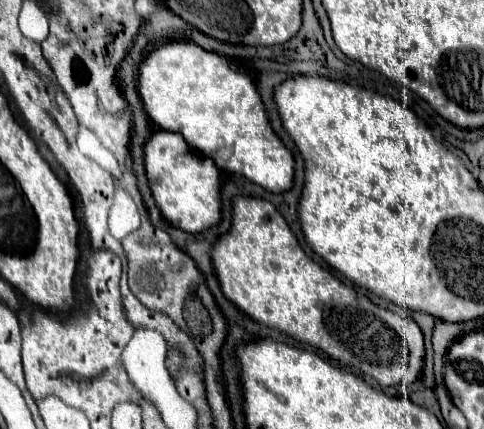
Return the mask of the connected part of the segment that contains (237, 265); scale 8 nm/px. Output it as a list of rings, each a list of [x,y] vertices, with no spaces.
[[[236,197],[232,199],[232,225],[230,231],[216,241],[212,247],[212,265],[216,271],[216,277],[220,281],[222,293],[246,315],[250,315],[254,321],[274,327],[282,333],[288,333],[290,337],[308,343],[332,359],[354,367],[362,371],[364,375],[370,375],[376,379],[382,387],[390,385],[402,385],[402,383],[414,383],[420,375],[422,363],[424,363],[424,339],[422,331],[396,331],[396,327],[416,327],[412,319],[406,319],[398,313],[392,313],[388,309],[382,309],[374,305],[368,297],[360,295],[354,289],[332,277],[326,269],[322,269],[316,261],[312,261],[302,247],[298,245],[294,233],[290,231],[284,217],[276,211],[276,207],[270,201],[256,199],[256,197]]]

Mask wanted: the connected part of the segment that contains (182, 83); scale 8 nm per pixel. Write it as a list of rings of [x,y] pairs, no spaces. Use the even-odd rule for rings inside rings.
[[[184,41],[166,43],[154,49],[138,65],[138,95],[142,99],[146,115],[150,115],[150,121],[154,125],[172,133],[180,133],[192,151],[198,151],[198,155],[210,157],[220,169],[244,175],[252,183],[272,193],[284,193],[292,187],[292,179],[294,179],[292,153],[272,133],[258,89],[254,85],[254,79],[242,69],[232,71],[230,63],[224,57],[204,51],[194,43],[184,43]],[[226,147],[232,147],[232,159],[228,161],[218,157],[220,151]]]

